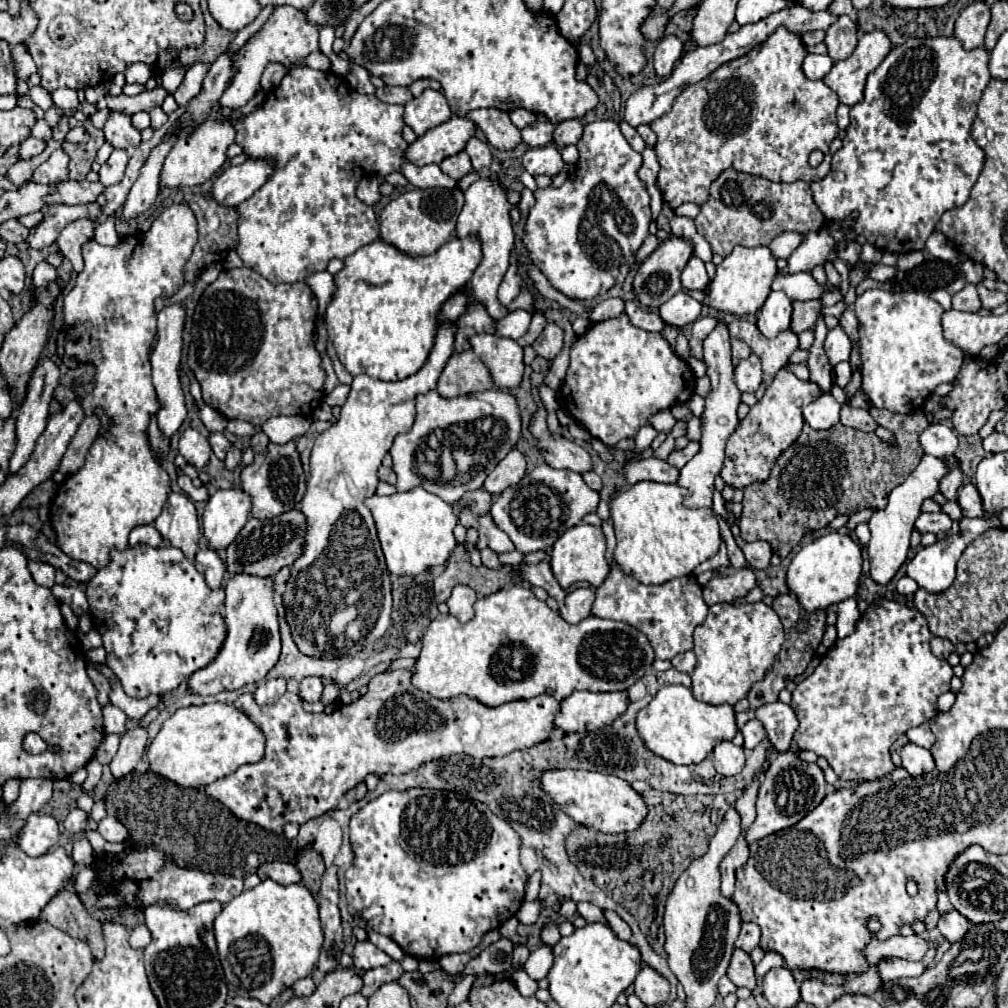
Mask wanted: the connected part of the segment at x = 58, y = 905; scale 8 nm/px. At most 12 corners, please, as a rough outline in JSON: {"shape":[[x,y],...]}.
{"shape":[[62,890],[40,920],[86,938],[94,960],[104,954],[102,922],[74,892]]}

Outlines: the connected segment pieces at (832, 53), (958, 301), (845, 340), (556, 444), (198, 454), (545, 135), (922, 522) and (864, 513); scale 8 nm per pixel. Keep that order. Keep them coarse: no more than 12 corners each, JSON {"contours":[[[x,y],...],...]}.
{"contours":[[[840,16],[826,30],[828,56],[846,60],[858,42],[858,28]],[[966,284],[952,296],[952,308],[980,312],[976,286]],[[842,326],[828,330],[824,350],[832,366],[850,360],[852,342]],[[540,407],[530,426],[542,456],[552,468],[586,474],[592,470],[588,450],[546,428]],[[194,428],[180,434],[178,450],[202,470],[210,458],[208,438]],[[534,122],[522,130],[528,146],[546,146],[552,142],[550,122]],[[920,514],[916,530],[946,532],[952,520],[946,514]],[[858,510],[850,516],[846,528],[854,530],[858,522],[868,522],[874,510]]]}

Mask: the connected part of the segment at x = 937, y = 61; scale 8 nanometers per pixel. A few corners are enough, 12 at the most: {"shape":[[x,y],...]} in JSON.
{"shape":[[908,38],[850,108],[822,214],[924,250],[984,166],[990,52]]}

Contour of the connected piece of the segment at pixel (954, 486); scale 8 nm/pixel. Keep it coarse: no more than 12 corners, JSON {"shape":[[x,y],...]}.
{"shape":[[946,458],[950,472],[942,478],[940,492],[956,500],[962,472],[954,458]]}

